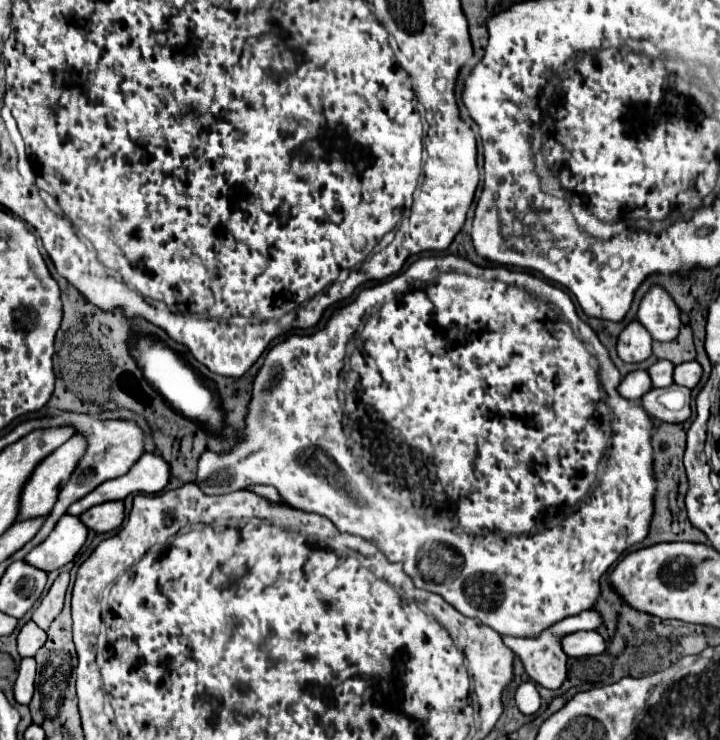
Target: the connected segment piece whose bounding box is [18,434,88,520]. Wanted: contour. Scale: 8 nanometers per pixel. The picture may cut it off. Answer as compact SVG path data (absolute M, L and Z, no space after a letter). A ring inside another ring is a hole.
M74 434L68 442L64 442L60 448L56 448L48 458L44 458L44 462L40 462L36 466L32 478L24 486L22 508L20 508L18 520L42 516L52 510L52 506L56 504L56 494L60 492L60 486L64 486L64 482L68 482L72 470L76 470L76 462L80 462L80 458L84 458L84 446L88 446L84 442L84 434Z

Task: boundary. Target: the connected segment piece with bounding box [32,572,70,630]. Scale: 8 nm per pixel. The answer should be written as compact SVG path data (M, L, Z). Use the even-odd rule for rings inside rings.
M62 572L56 582L52 584L50 592L44 596L44 600L40 602L40 606L36 608L32 620L42 628L48 630L48 626L54 622L54 618L60 614L60 610L64 608L64 598L66 598L66 590L70 584L70 574Z

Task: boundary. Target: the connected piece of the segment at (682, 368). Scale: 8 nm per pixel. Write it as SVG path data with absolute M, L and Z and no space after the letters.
M692 360L692 362L684 362L680 366L674 368L674 382L686 388L694 388L702 378L702 366Z

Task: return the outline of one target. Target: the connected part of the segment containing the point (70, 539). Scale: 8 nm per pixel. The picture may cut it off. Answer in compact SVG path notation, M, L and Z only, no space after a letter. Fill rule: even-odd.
M66 514L60 518L52 534L36 546L24 560L40 570L58 570L74 560L88 538L88 528L80 522L80 516Z

